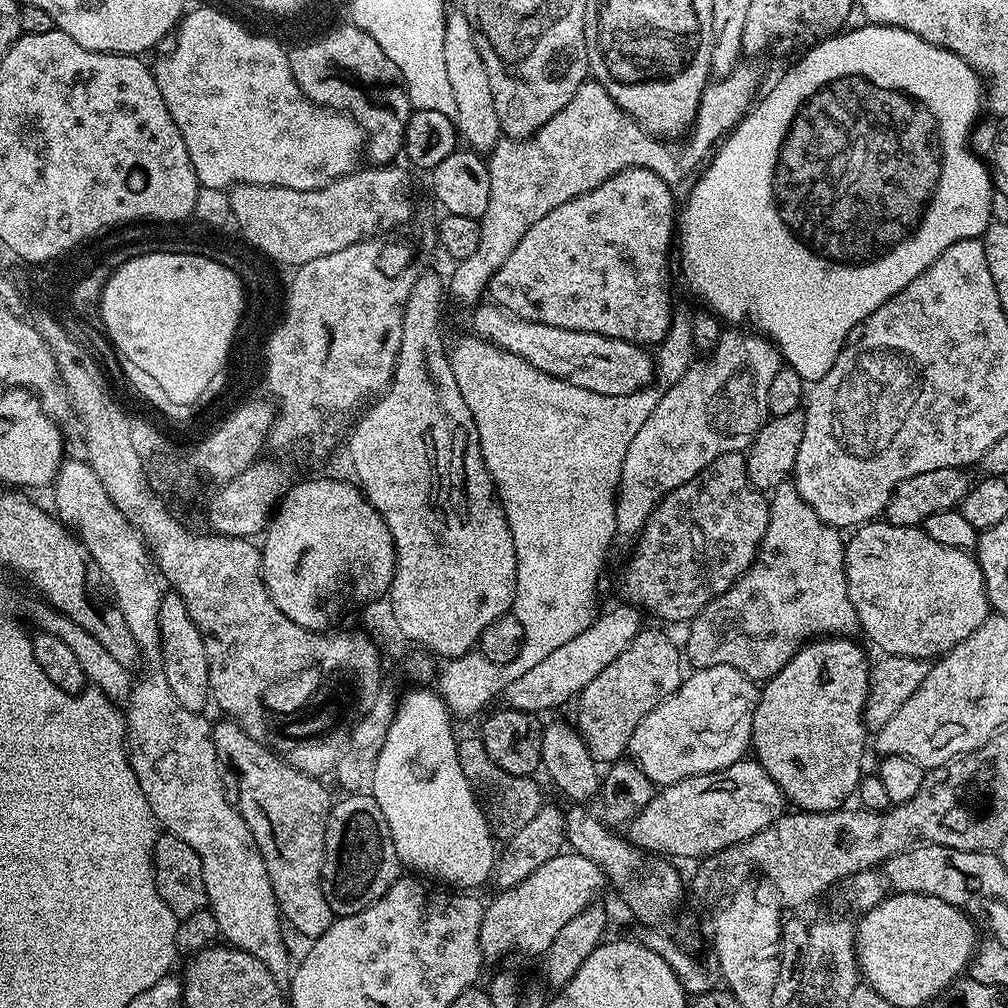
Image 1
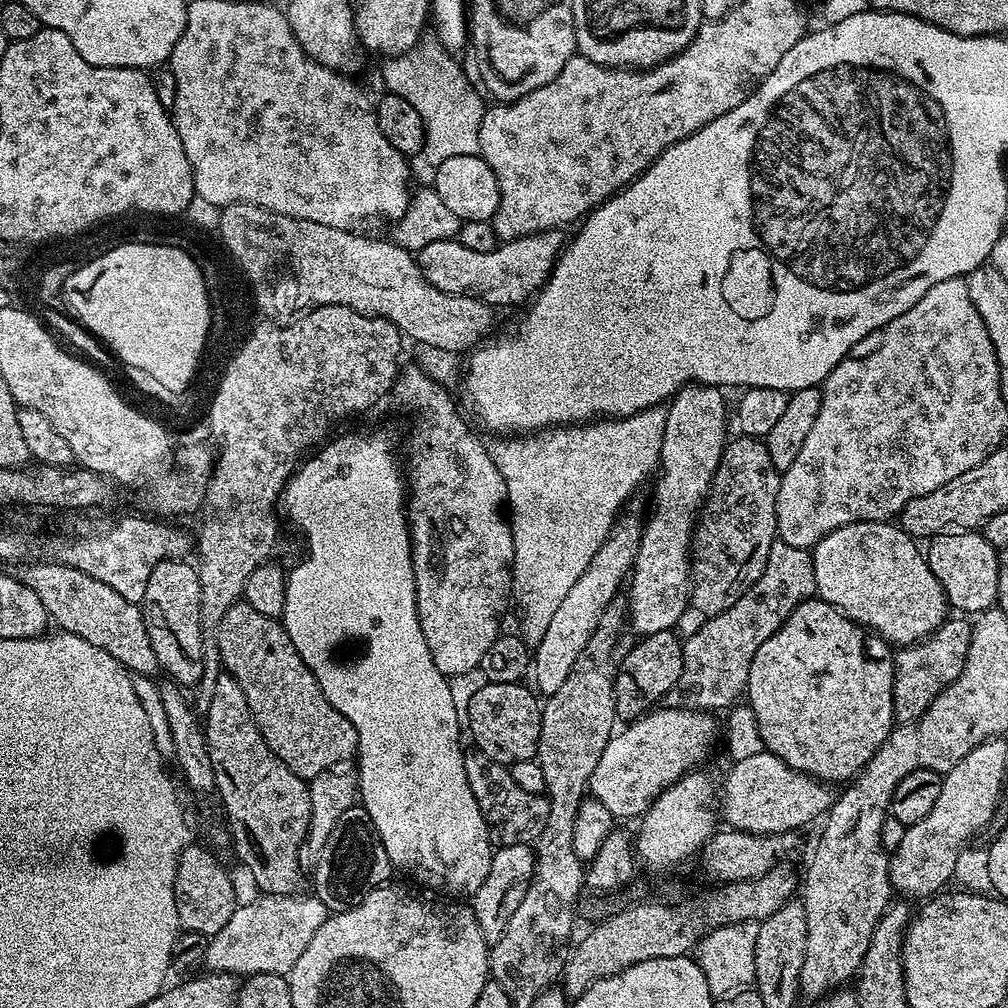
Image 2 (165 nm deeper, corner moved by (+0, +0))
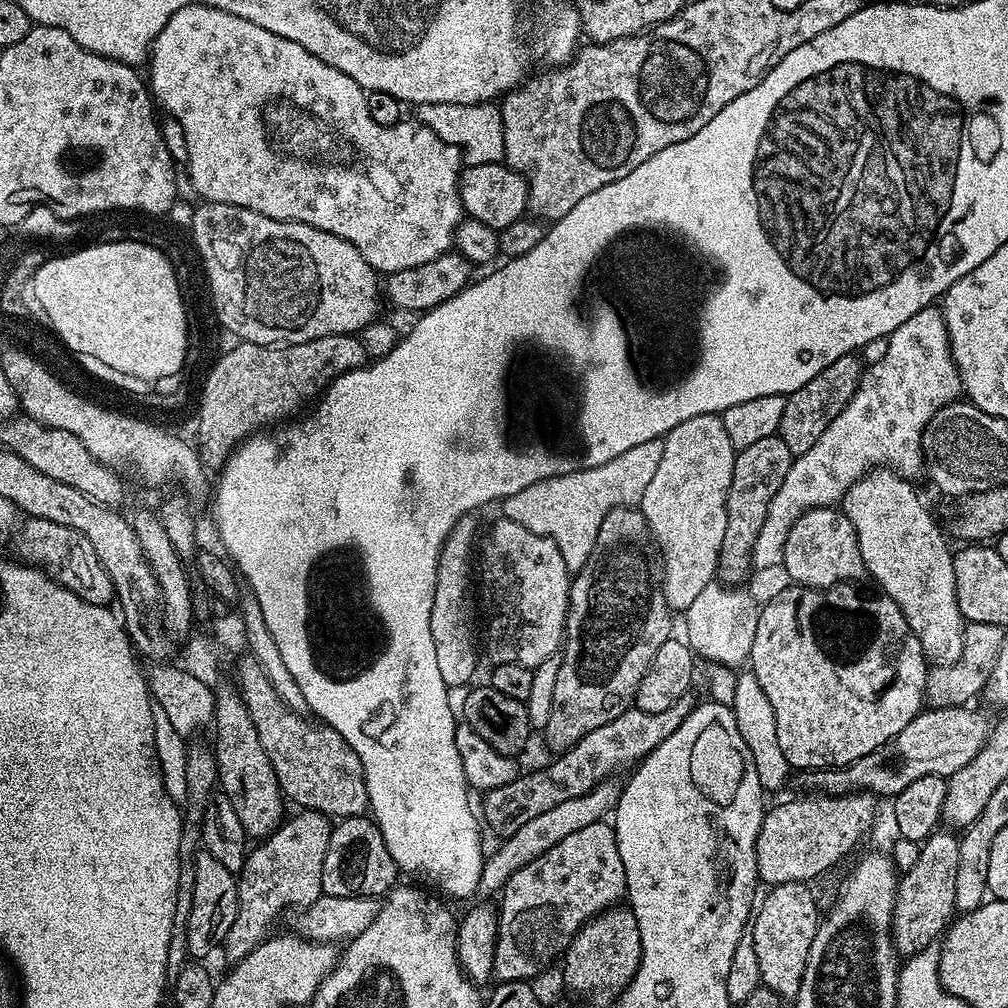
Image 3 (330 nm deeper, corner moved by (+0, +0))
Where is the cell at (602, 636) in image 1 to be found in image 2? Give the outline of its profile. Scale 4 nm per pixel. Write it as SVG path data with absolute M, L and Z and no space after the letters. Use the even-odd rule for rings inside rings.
M693 383L687 388L680 389L675 396L672 397L667 405L668 413L666 414L666 434L662 438L662 450L660 451L660 463L658 465L658 475L656 480L656 493L652 496L652 517L649 520L645 519L642 524L640 533L640 545L638 546L638 554L636 562L632 565L630 573L630 585L632 589L628 592L628 600L626 599L626 615L632 625L633 633L639 634L641 637L649 636L650 634L658 634L659 632L671 632L677 626L676 623L684 616L684 611L689 611L690 601L692 598L692 566L694 556L694 533L696 530L696 521L703 509L704 501L708 498L708 491L712 485L714 474L720 465L720 459L724 453L724 445L726 443L726 435L728 424L730 428L730 404L724 401L725 393L718 388L710 388L707 384Z

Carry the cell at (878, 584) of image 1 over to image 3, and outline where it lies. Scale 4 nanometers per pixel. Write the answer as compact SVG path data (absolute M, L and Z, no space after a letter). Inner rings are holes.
M836 506L815 508L804 512L802 518L798 518L798 522L794 524L786 540L783 564L789 571L792 584L805 588L833 588L841 582L856 582L859 581L859 576L863 577L866 572L862 554L859 552L858 534L855 533L850 518Z

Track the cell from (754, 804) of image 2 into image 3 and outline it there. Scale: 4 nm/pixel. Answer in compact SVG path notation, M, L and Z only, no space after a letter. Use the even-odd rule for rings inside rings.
M976 706L922 710L890 742L878 746L866 758L844 768L817 768L803 773L805 789L825 796L845 796L848 792L870 792L877 798L894 798L910 782L927 776L950 777L966 766L993 732L993 717L979 712Z

